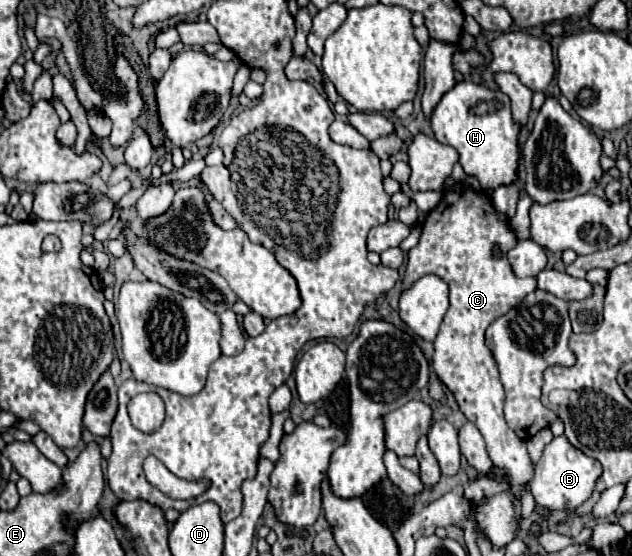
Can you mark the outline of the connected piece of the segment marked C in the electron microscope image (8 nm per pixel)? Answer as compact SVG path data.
M470 188L446 190L444 192L442 202L434 210L430 210L428 216L426 216L426 222L422 226L420 242L408 252L404 288L408 288L412 282L416 282L422 274L438 274L440 278L444 278L444 282L448 282L448 286L450 286L450 308L446 312L444 322L440 326L440 332L434 340L434 370L436 370L438 378L452 390L452 394L454 394L460 410L466 414L466 418L470 422L474 422L478 426L478 430L482 432L492 462L496 466L506 468L506 472L510 476L510 482L512 482L512 492L518 498L518 492L520 492L522 484L530 482L530 478L534 474L532 472L534 468L532 468L528 452L526 452L526 442L522 438L518 438L514 434L514 430L510 430L510 426L504 420L504 390L502 390L502 384L500 384L498 366L494 362L494 356L484 342L484 332L486 332L486 328L490 326L492 320L506 314L528 292L536 290L536 280L534 278L518 278L514 274L510 262L506 260L506 256L494 258L494 246L498 246L506 254L510 250L510 246L516 244L516 236L512 234L508 222L504 218L498 218L494 208L490 206L490 198L486 198L482 194L484 194L482 190L474 192Z

